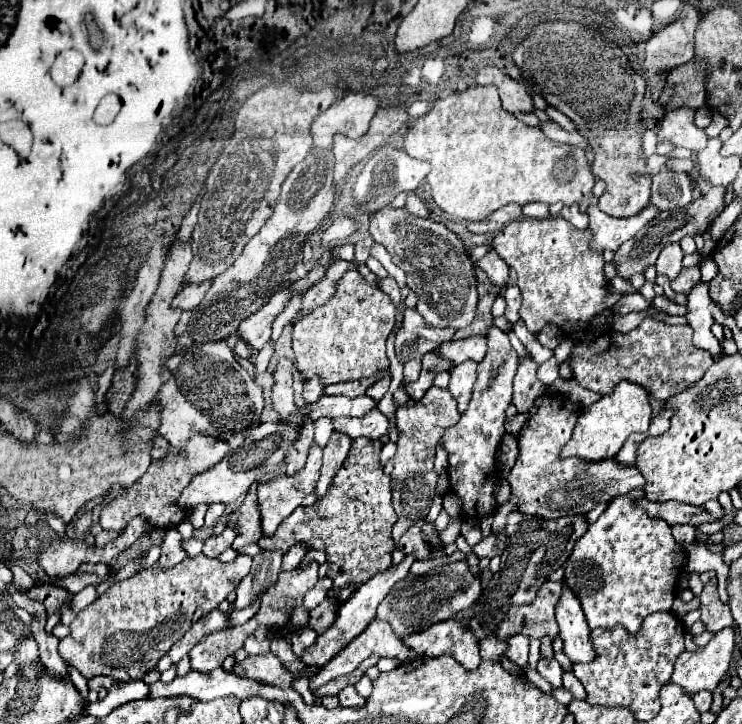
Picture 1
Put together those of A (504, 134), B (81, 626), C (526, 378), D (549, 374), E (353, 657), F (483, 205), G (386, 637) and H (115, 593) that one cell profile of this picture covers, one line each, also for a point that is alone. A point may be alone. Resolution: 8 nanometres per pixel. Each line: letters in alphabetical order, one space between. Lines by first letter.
A F
B H
C
D
E G

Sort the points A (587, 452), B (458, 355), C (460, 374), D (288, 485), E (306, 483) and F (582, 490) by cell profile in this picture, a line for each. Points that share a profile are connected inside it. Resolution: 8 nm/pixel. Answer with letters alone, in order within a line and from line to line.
A
B
C
D E
F

